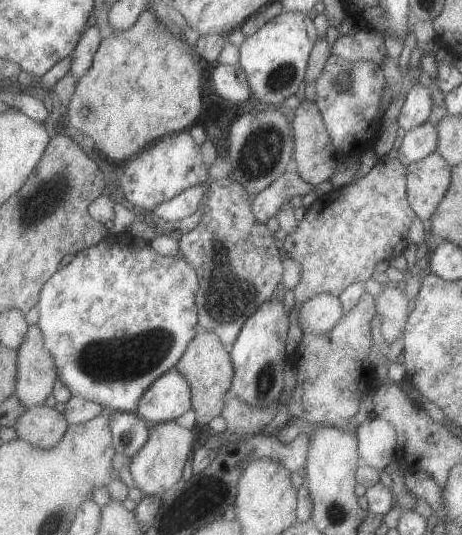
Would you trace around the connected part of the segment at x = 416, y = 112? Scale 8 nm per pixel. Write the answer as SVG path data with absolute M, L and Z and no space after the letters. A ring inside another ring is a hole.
M416 81L416 85L407 93L404 107L398 117L398 125L403 133L429 120L432 102L432 88Z

